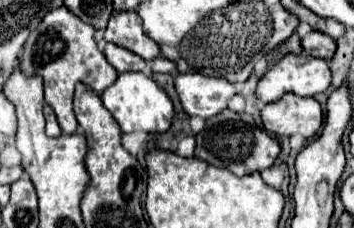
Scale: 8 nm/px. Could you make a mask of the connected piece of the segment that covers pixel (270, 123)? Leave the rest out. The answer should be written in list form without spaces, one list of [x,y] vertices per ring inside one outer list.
[[[284,95],[278,103],[270,103],[262,109],[262,123],[268,133],[284,137],[300,133],[310,139],[322,127],[322,107],[316,99]]]

